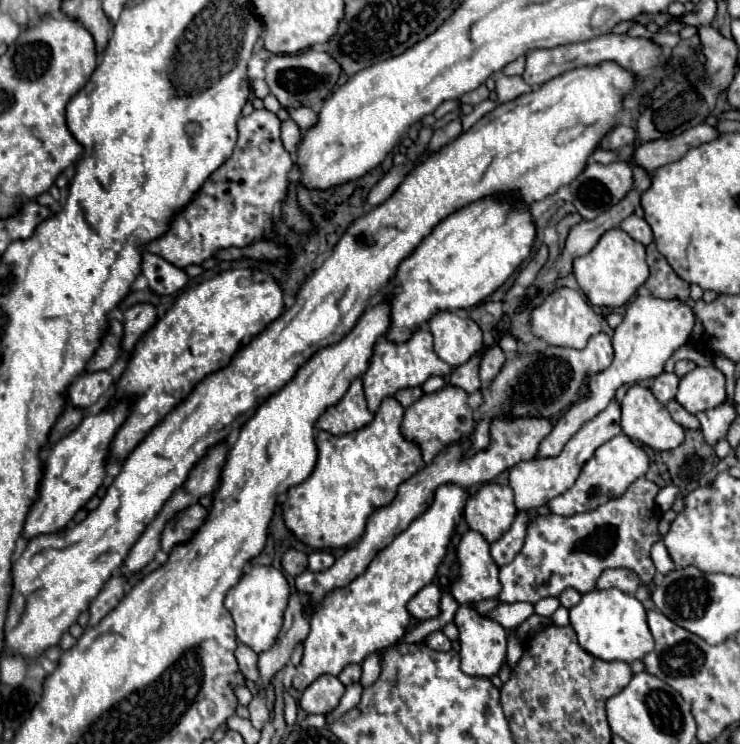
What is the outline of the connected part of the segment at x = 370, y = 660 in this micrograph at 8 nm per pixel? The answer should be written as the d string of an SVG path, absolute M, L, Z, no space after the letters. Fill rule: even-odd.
M374 652L362 662L362 680L360 680L360 684L370 686L372 682L376 682L378 674L380 674L380 656Z

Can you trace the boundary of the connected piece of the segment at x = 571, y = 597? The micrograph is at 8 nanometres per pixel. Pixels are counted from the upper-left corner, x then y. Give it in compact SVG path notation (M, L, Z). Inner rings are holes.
M566 588L562 594L560 594L560 604L566 606L566 608L572 608L580 602L580 592L574 590L574 588Z

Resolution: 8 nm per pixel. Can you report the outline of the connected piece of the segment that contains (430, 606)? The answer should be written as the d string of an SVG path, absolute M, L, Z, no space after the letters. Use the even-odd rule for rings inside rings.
M428 584L408 602L408 612L416 620L428 620L440 614L438 604L440 604L440 588L434 584Z

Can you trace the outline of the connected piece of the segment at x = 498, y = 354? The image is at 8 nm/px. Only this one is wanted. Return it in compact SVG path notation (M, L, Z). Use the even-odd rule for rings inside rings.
M496 344L492 346L484 356L482 356L482 364L480 364L480 380L486 382L486 380L492 380L498 376L498 372L502 370L506 362L506 354L504 350Z

